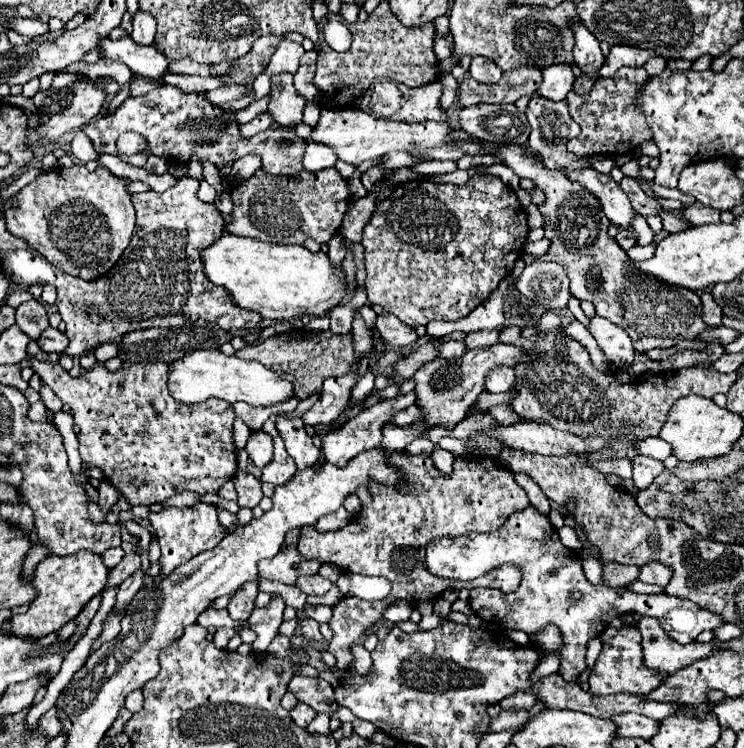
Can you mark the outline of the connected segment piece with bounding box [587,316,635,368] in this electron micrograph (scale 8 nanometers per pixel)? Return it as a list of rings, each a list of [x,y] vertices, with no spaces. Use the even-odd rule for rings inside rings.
[[[593,316],[589,320],[587,330],[597,340],[601,352],[607,356],[607,360],[613,366],[623,368],[633,362],[635,350],[631,348],[631,340],[623,328],[619,328],[617,324],[613,324],[601,316]]]

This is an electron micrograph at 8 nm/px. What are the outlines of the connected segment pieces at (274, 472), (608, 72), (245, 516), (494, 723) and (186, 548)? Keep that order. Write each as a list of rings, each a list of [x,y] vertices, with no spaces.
[[[281,436],[273,438],[275,440],[275,456],[269,462],[269,466],[263,468],[263,478],[261,482],[271,482],[275,486],[287,484],[287,480],[291,480],[291,476],[297,472],[295,462],[291,460],[291,456],[285,452],[285,444],[281,440]]]
[[[613,46],[609,56],[605,58],[605,64],[601,66],[601,76],[613,76],[623,66],[645,66],[649,58],[653,58],[653,50],[641,50],[635,46]]]
[[[240,508],[239,512],[237,513],[237,520],[234,525],[227,528],[227,533],[234,532],[237,528],[246,525],[250,522],[253,518],[253,512],[251,508]]]
[[[517,710],[517,712],[501,712],[501,716],[491,720],[491,728],[489,732],[501,732],[507,728],[519,728],[525,724],[527,720],[527,712],[525,710]]]
[[[203,502],[191,508],[163,508],[161,512],[153,512],[149,520],[155,528],[155,534],[161,546],[161,578],[169,576],[179,564],[191,560],[199,552],[215,548],[219,540],[225,536],[225,528],[217,520],[217,508],[211,504],[203,504]]]

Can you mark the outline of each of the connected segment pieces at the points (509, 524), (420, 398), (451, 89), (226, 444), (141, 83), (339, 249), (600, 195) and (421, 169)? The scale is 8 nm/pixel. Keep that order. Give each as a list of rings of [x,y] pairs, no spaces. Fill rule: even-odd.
[[[533,506],[523,508],[523,512],[511,514],[505,524],[493,534],[467,534],[457,538],[435,538],[425,548],[427,572],[433,576],[455,578],[455,580],[471,580],[487,574],[499,564],[517,564],[523,572],[523,580],[519,588],[511,594],[491,590],[491,588],[473,588],[469,594],[471,610],[487,622],[495,622],[503,628],[523,630],[529,636],[535,636],[547,624],[555,624],[561,630],[561,648],[555,652],[561,658],[559,676],[567,682],[577,682],[579,674],[587,668],[585,664],[585,648],[593,636],[599,636],[613,618],[619,618],[627,612],[635,612],[641,616],[657,618],[663,624],[663,630],[671,640],[679,644],[693,642],[703,630],[715,630],[723,626],[723,616],[715,616],[705,608],[689,600],[679,600],[667,594],[635,594],[629,588],[609,588],[609,586],[593,586],[587,582],[579,556],[565,548],[559,542],[557,530],[551,526],[549,518],[535,510]]]
[[[493,344],[489,348],[477,348],[477,350],[467,350],[463,356],[459,358],[451,358],[451,360],[443,360],[443,358],[435,358],[427,364],[423,364],[413,380],[415,380],[415,392],[417,392],[417,406],[423,414],[421,420],[417,420],[413,426],[407,428],[399,428],[395,424],[387,424],[383,428],[383,448],[391,448],[393,450],[405,450],[405,446],[409,442],[413,442],[415,438],[419,438],[419,434],[425,428],[431,426],[455,426],[457,422],[461,422],[465,418],[467,408],[477,400],[477,396],[485,390],[485,374],[495,368],[495,366],[515,366],[517,360],[521,356],[521,348],[517,346],[507,346],[507,344]]]
[[[443,74],[441,76],[441,84],[443,84],[443,96],[441,96],[441,104],[443,108],[449,108],[457,96],[457,80],[451,74]]]
[[[25,358],[31,370],[47,384],[65,404],[73,408],[75,424],[81,428],[79,452],[81,458],[93,468],[101,468],[105,478],[135,506],[161,504],[167,498],[185,490],[197,494],[217,494],[217,490],[237,472],[237,448],[233,444],[233,406],[225,400],[205,400],[199,404],[179,404],[171,400],[167,390],[169,366],[157,364],[127,364],[111,372],[105,364],[95,364],[85,370],[81,378],[71,378],[59,362]]]
[[[133,78],[131,80],[131,84],[129,84],[129,88],[131,88],[131,94],[133,96],[143,96],[143,94],[147,94],[147,92],[151,92],[151,90],[155,90],[159,86],[159,82],[153,82],[153,80],[143,80],[143,78]]]
[[[335,234],[335,236],[329,240],[329,252],[327,252],[331,264],[333,264],[333,266],[341,266],[345,252],[347,252],[347,250],[345,250],[345,246],[343,246],[343,236],[341,236],[341,234]]]
[[[591,168],[581,170],[563,170],[569,180],[579,182],[587,192],[597,196],[603,214],[609,218],[609,222],[617,224],[619,228],[631,230],[631,218],[635,216],[635,210],[629,204],[627,194],[619,188],[619,184],[609,174],[599,174]]]
[[[432,160],[432,161],[424,161],[420,164],[417,164],[412,169],[421,175],[431,175],[431,174],[438,174],[438,173],[450,173],[457,168],[456,162],[451,160],[448,161],[439,161],[439,160]]]

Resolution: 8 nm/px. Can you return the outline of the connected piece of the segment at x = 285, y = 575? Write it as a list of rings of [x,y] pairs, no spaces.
[[[293,528],[284,539],[287,548],[281,550],[277,556],[259,562],[259,578],[279,580],[283,584],[295,584],[299,576],[315,574],[321,568],[319,560],[307,560],[305,556],[299,554],[297,550],[299,536],[301,536],[301,530]]]

